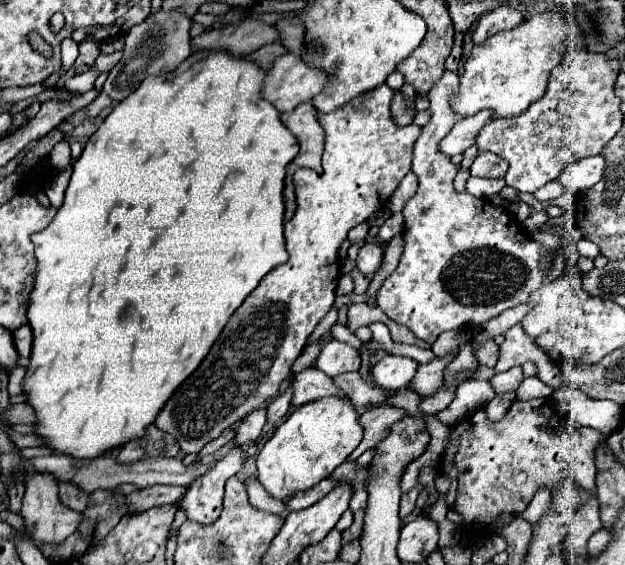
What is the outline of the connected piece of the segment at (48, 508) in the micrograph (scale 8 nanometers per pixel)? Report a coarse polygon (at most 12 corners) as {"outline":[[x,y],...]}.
{"outline":[[28,468],[20,510],[28,534],[60,544],[82,514],[58,496],[54,474]]}

